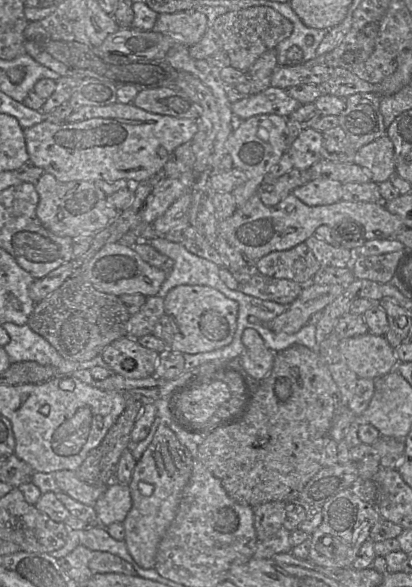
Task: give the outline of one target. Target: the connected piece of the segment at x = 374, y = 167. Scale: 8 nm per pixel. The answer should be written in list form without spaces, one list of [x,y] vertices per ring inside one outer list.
[[[384,135],[364,145],[356,151],[354,163],[367,170],[377,184],[389,180],[396,174],[393,143]]]

